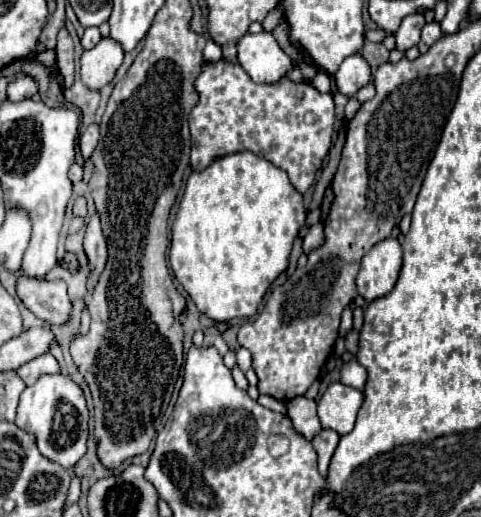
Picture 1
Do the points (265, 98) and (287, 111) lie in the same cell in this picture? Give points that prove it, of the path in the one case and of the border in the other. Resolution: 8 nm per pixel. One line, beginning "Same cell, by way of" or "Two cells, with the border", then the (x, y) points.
Same cell, by way of (270, 110)

